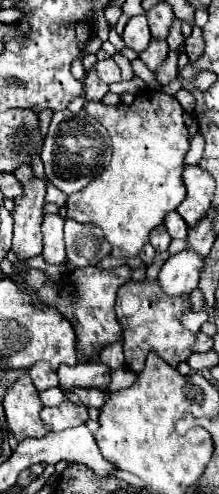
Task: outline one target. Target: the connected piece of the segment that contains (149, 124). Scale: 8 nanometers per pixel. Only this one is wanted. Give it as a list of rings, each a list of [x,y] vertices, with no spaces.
[[[163,91],[141,93],[131,105],[119,103],[111,107],[99,101],[87,101],[83,109],[109,131],[113,157],[105,171],[83,191],[69,195],[65,205],[67,217],[101,227],[105,239],[113,245],[113,257],[137,257],[149,241],[151,229],[161,225],[165,215],[185,199],[183,161],[189,151],[189,133],[183,121],[183,109],[175,97]]]

